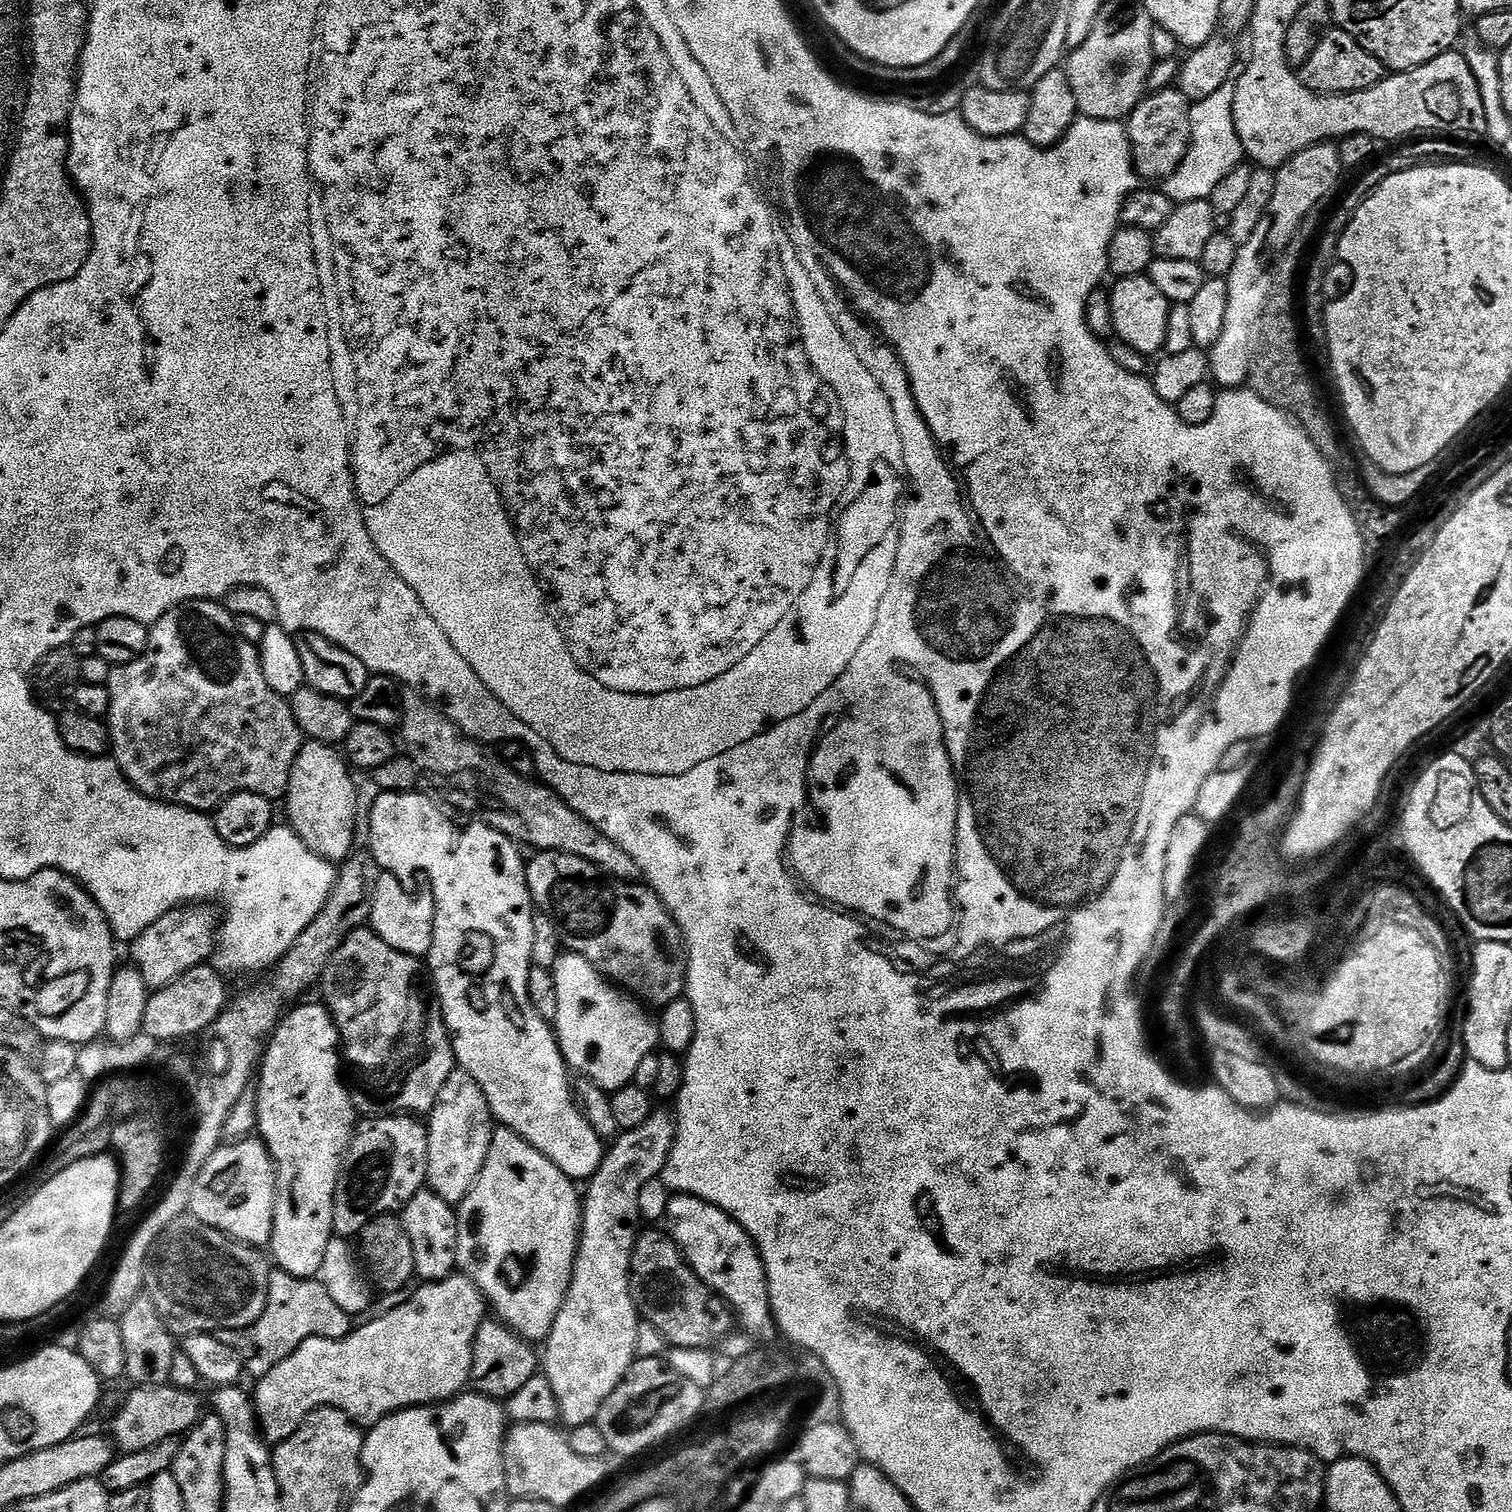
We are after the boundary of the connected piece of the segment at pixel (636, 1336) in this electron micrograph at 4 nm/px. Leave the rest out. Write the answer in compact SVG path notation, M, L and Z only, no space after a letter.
M653 1110L650 1118L642 1122L642 1126L634 1126L634 1130L629 1132L620 1132L611 1141L598 1170L592 1179L587 1181L588 1193L585 1191L582 1196L582 1223L576 1263L572 1270L572 1284L547 1338L548 1349L542 1352L542 1375L548 1379L554 1390L554 1398L560 1411L559 1419L565 1420L569 1429L586 1426L595 1421L602 1410L602 1402L606 1402L606 1398L614 1394L614 1390L638 1358L636 1343L640 1340L642 1317L636 1311L636 1304L632 1300L631 1277L632 1251L642 1228L638 1198L642 1186L646 1186L646 1182L657 1179L663 1173L675 1141L676 1122L673 1113Z

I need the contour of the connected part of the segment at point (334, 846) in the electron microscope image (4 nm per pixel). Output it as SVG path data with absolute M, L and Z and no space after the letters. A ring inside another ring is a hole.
M308 740L300 747L298 758L290 770L290 786L286 797L287 823L298 834L298 838L302 838L302 842L306 842L310 850L314 850L314 854L318 854L324 860L329 860L334 865L347 860L357 847L356 784L352 781L351 774L353 775L347 759L333 745L320 744L317 740Z

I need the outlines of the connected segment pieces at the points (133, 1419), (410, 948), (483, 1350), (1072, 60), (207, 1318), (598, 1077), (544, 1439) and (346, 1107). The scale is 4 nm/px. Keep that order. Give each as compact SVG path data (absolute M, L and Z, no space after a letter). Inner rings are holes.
M170 1382L136 1386L124 1400L124 1405L112 1420L110 1439L121 1453L147 1450L157 1442L175 1436L183 1437L200 1420L200 1392L190 1388L176 1388Z
M381 874L372 895L370 927L378 934L378 938L382 938L382 942L386 942L386 946L396 952L424 958L434 942L436 903L431 891L411 892L404 884L407 883L399 876Z
M485 1318L478 1326L478 1334L474 1338L471 1387L480 1395L491 1396L501 1402L518 1394L518 1389L530 1382L530 1378L538 1372L538 1352L532 1348L535 1347L529 1341L522 1339L499 1320Z
M1109 2L1098 14L1090 30L1090 38L1082 46L1071 49L1066 56L1066 71L1070 78L1070 90L1074 90L1074 102L1080 116L1089 116L1095 120L1127 121L1134 109L1140 105L1148 92L1148 79L1152 67L1156 65L1154 38L1152 37L1152 16L1147 8L1132 4Z
M185 1214L164 1225L164 1232L152 1245L144 1274L147 1299L154 1302L158 1314L164 1319L168 1331L177 1338L199 1332L218 1334L222 1330L248 1328L266 1310L270 1278L274 1268L269 1257L259 1247L243 1244L217 1228L202 1223L196 1216Z
M569 951L563 955L550 964L558 990L554 1031L560 1053L573 1073L580 1072L576 1074L594 1081L605 1092L614 1093L632 1083L642 1058L657 1051L660 1043L657 1021L641 1001L618 990L586 958Z
M512 1424L507 1429L504 1438L504 1465L509 1497L550 1502L557 1510L564 1510L567 1504L574 1503L591 1488L599 1489L605 1483L605 1461L574 1454L574 1450L570 1450L567 1435L558 1429L550 1424Z
M297 1003L276 1025L258 1065L258 1083L254 1095L258 1136L272 1156L278 1181L270 1256L279 1271L294 1278L311 1280L319 1277L322 1258L326 1258L326 1246L330 1246L334 1239L332 1223L336 1209L336 1187L340 1181L340 1169L344 1166L344 1155L352 1144L358 1115L347 1086L340 1081L342 1052L336 1020L323 1003L304 1003Z

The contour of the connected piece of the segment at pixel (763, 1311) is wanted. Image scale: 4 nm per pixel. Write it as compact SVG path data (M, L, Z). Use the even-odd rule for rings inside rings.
M676 1194L669 1199L666 1228L680 1247L684 1261L702 1282L728 1303L742 1323L743 1331L763 1341L777 1335L778 1324L772 1319L768 1275L755 1242L730 1214L697 1196Z

